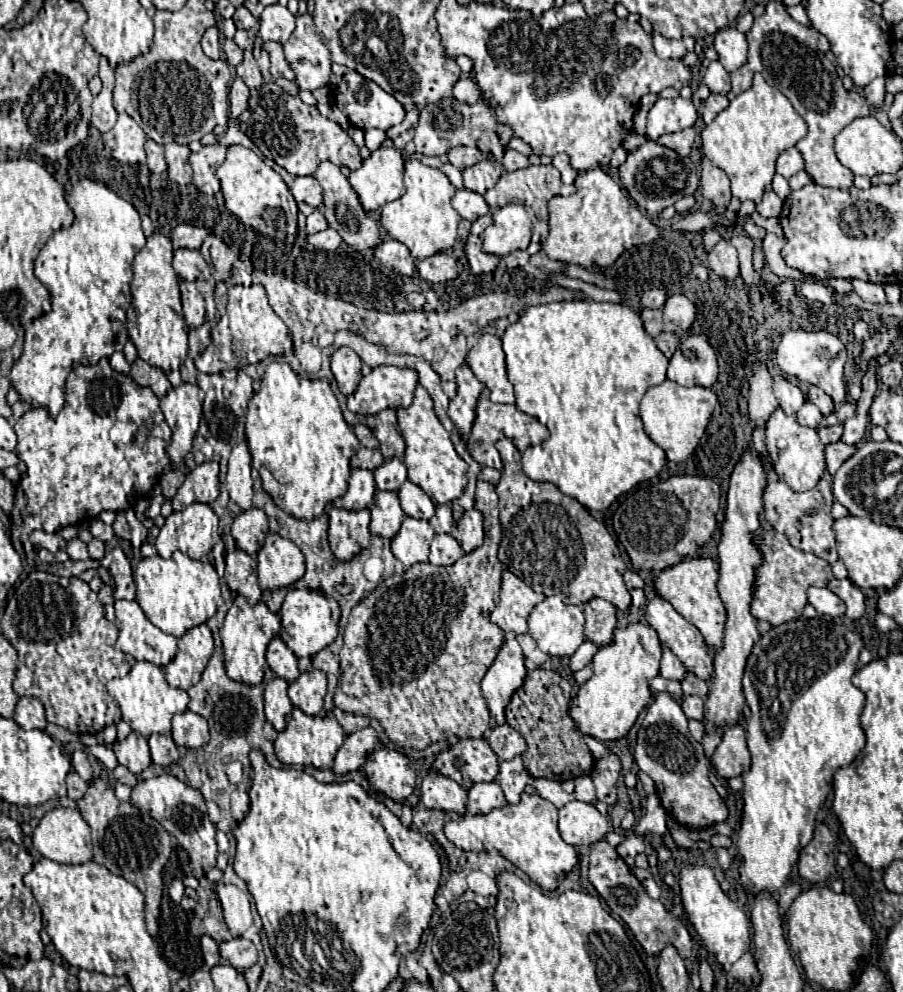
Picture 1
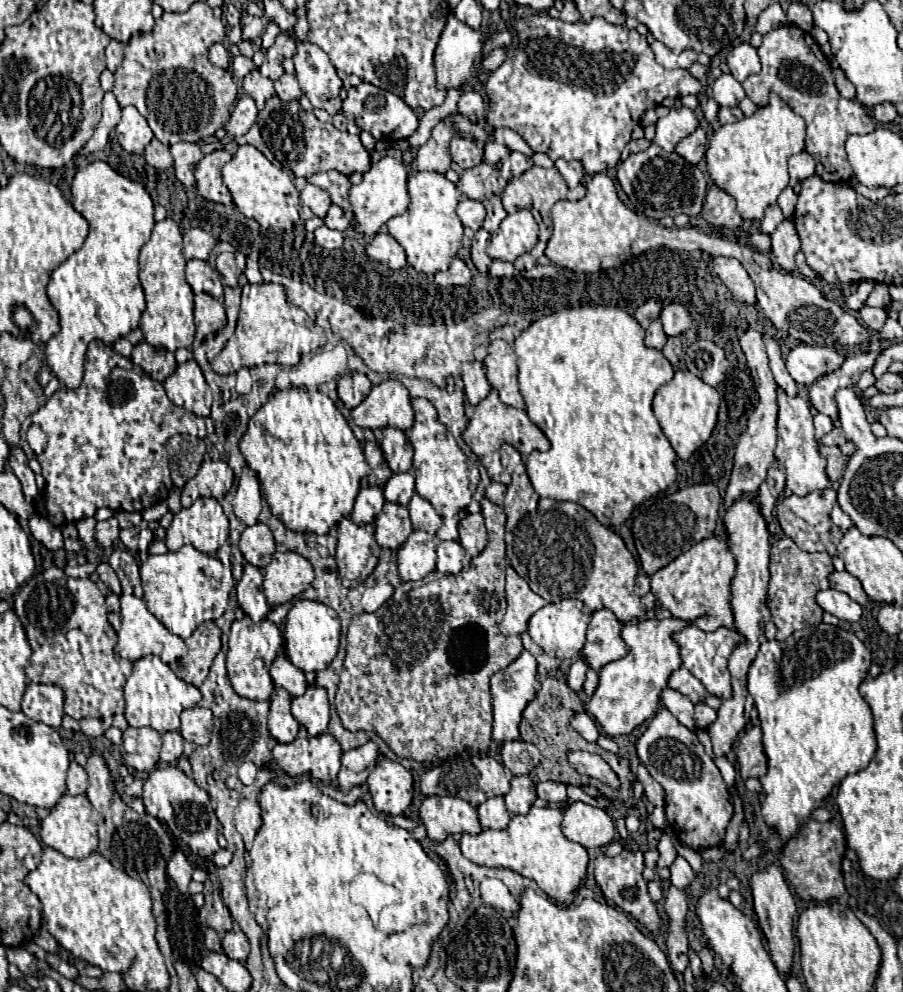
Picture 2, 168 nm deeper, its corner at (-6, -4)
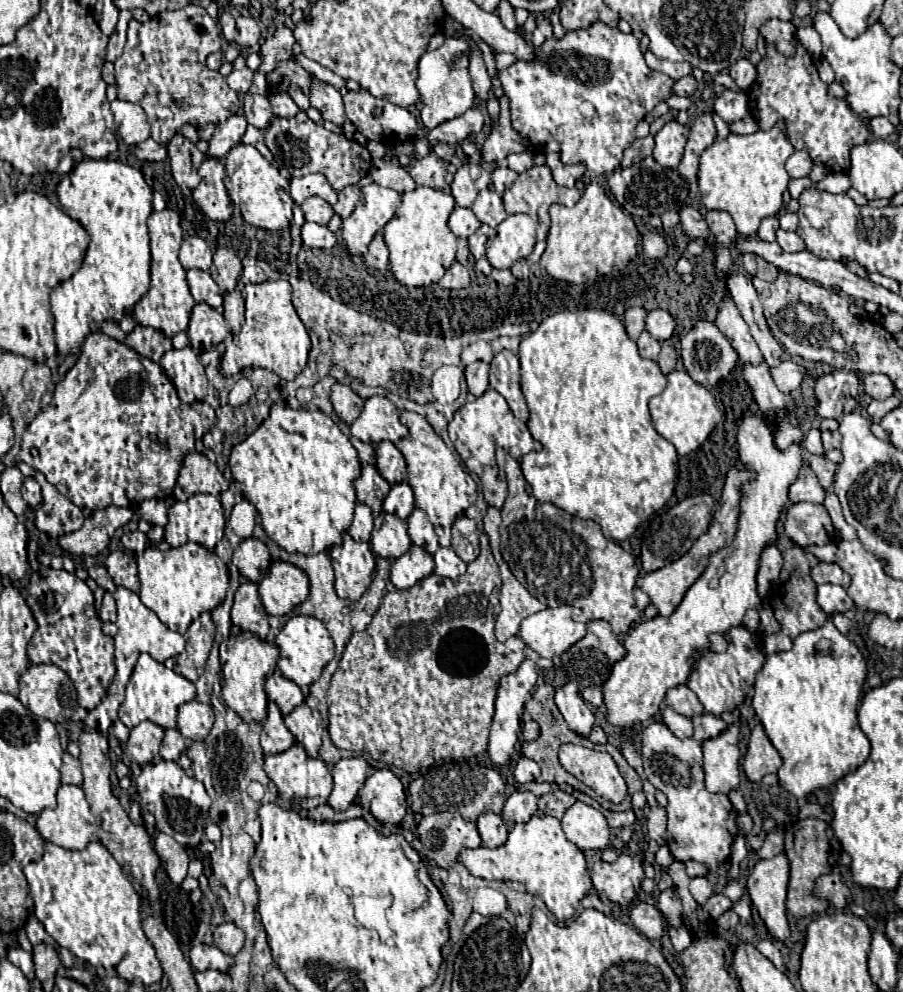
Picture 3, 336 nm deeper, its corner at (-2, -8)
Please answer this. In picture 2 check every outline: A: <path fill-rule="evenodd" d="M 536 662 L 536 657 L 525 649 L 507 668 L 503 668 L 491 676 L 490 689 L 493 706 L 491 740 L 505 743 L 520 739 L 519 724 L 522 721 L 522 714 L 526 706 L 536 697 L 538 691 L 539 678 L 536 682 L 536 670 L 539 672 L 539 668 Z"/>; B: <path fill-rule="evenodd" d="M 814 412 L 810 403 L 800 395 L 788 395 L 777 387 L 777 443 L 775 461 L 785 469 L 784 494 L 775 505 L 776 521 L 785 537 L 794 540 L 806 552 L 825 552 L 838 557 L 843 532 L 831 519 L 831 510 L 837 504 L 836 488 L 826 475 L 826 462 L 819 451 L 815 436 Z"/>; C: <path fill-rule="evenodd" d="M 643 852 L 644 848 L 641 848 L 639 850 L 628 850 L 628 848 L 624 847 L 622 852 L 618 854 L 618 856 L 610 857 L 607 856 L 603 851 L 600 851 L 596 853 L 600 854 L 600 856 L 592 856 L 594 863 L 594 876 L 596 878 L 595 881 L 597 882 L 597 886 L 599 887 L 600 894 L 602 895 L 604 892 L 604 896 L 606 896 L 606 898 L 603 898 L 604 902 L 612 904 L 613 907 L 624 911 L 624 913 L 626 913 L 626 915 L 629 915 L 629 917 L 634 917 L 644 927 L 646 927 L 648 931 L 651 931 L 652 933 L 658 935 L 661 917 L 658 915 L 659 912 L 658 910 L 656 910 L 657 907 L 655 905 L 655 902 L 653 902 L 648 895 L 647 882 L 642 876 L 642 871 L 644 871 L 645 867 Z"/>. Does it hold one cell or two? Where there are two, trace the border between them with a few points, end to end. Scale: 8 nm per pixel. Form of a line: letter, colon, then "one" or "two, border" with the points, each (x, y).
A: one
B: two, border (832, 486), (816, 489), (801, 496), (791, 492), (788, 493)
C: one

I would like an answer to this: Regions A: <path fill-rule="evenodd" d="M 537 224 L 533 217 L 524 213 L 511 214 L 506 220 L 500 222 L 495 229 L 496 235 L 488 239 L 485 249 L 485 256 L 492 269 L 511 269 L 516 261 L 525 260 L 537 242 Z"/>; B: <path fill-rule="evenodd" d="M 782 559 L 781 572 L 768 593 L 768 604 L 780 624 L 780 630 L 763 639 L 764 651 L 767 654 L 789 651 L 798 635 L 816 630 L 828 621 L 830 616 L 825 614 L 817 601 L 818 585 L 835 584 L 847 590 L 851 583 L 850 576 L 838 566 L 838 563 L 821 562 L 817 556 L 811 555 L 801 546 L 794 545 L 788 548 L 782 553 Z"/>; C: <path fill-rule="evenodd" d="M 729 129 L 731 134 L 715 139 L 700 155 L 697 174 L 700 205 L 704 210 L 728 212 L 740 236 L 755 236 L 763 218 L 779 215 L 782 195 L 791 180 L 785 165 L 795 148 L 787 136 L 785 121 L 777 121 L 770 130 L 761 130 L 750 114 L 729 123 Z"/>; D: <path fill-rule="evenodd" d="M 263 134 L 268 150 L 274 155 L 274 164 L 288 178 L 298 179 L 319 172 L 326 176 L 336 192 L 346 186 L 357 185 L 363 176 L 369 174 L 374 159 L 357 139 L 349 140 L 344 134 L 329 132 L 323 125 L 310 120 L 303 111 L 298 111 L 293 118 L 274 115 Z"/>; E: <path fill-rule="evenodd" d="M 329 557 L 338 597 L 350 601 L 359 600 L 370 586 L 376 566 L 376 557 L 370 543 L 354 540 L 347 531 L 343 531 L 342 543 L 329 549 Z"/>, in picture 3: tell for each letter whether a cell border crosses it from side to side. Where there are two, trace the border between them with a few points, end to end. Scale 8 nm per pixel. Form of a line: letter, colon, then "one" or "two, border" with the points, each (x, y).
A: one
B: two, border (820, 562), (810, 570), (811, 579), (817, 585)
C: two, border (759, 129), (750, 134), (731, 133)
D: one
E: one

